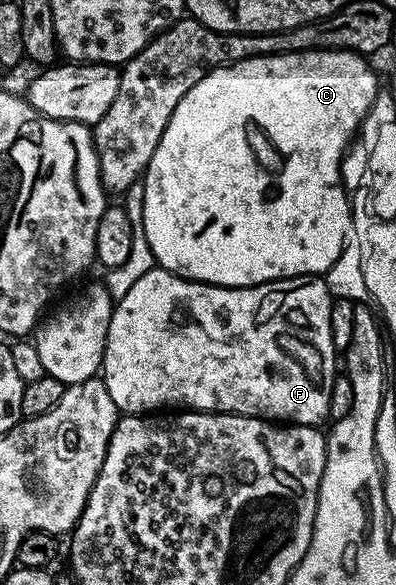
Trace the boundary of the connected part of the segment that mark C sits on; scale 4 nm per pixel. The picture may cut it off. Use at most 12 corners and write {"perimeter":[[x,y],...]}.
{"perimeter":[[363,54],[220,65],[141,178],[155,262],[325,275]]}

